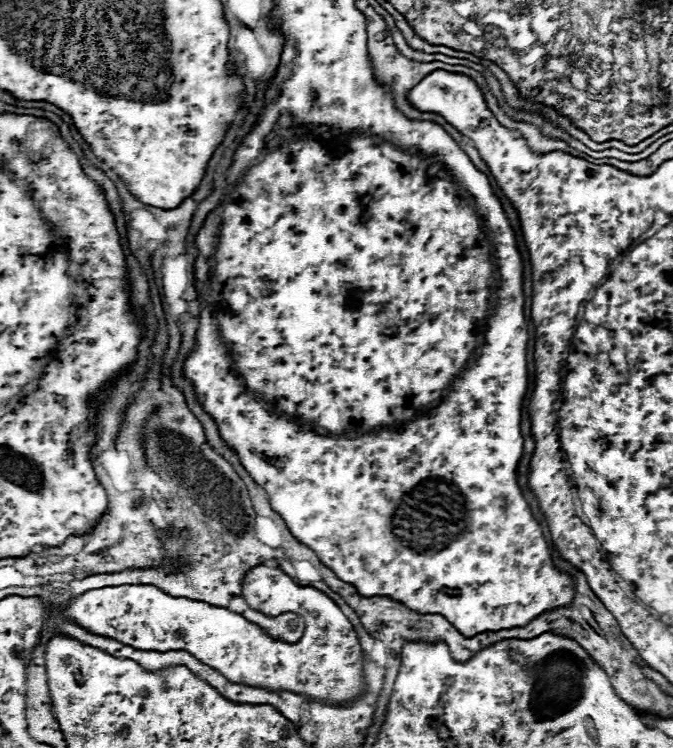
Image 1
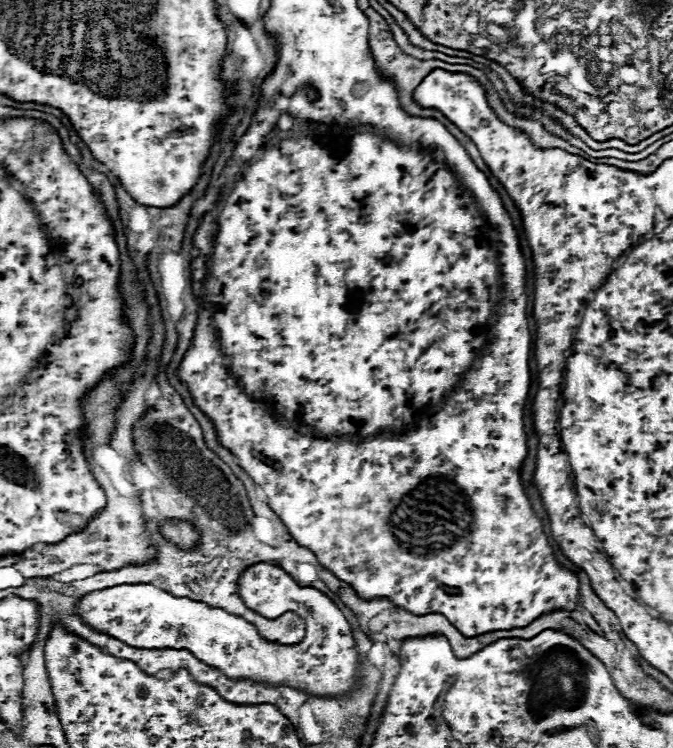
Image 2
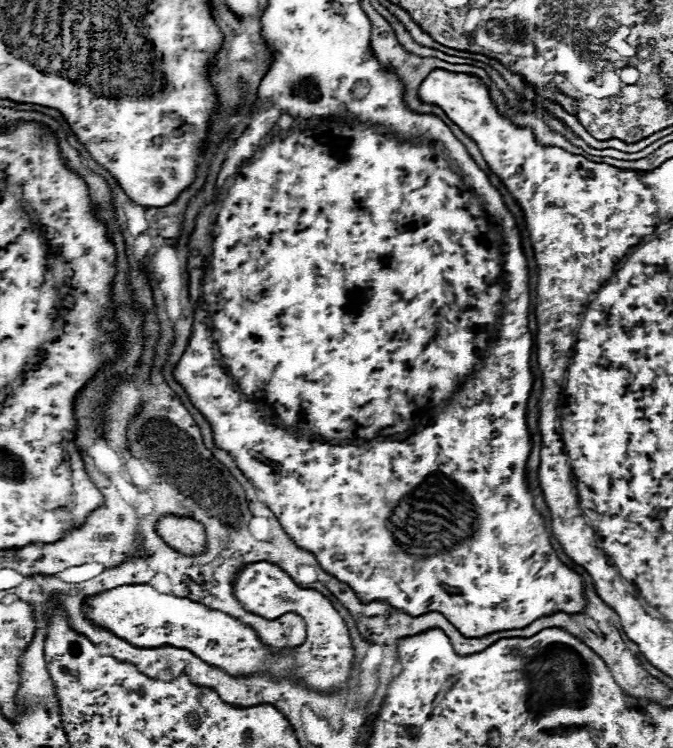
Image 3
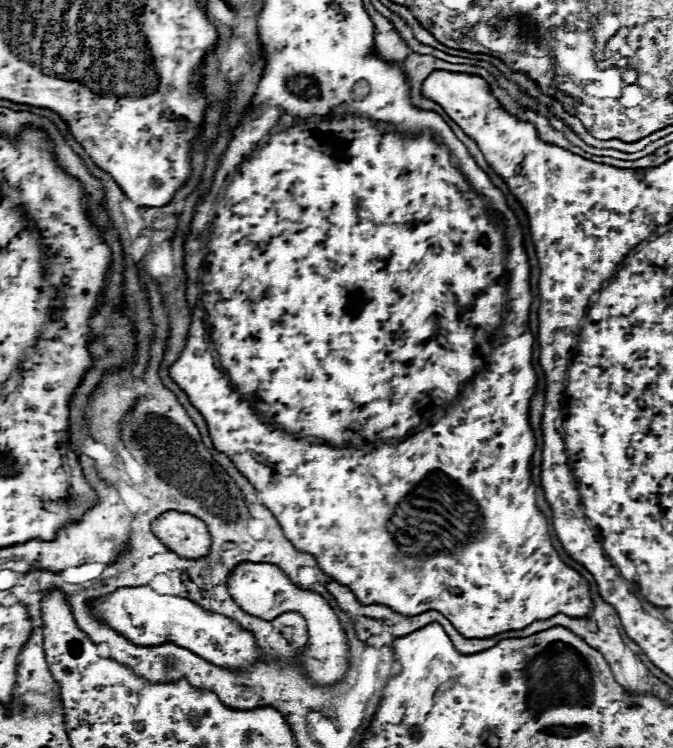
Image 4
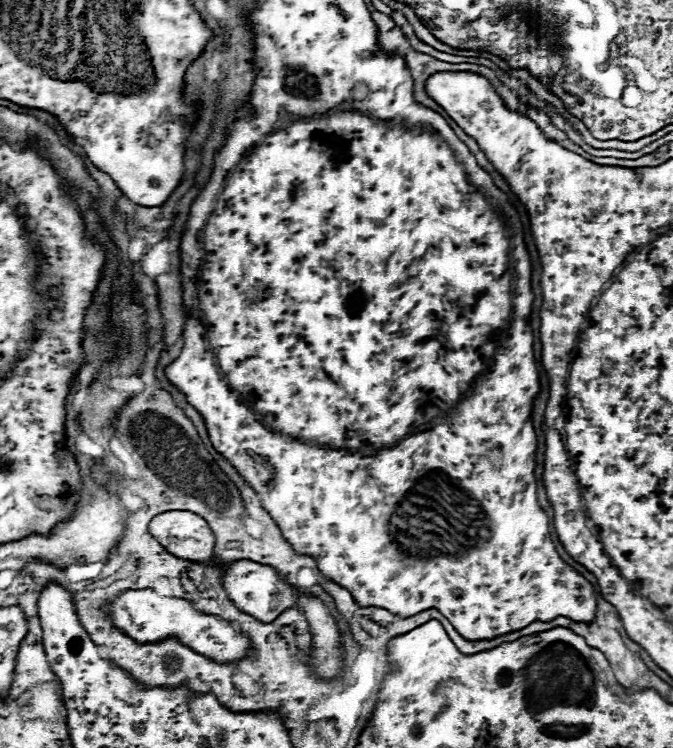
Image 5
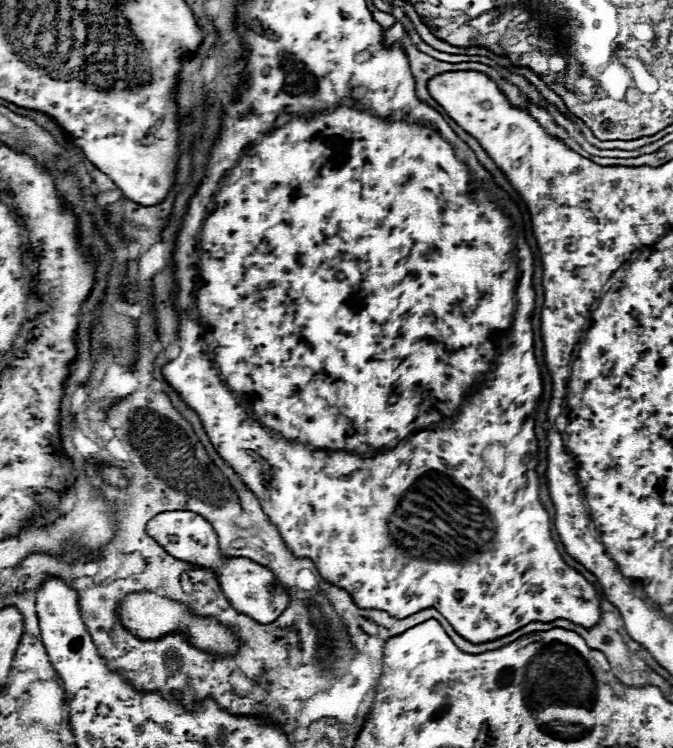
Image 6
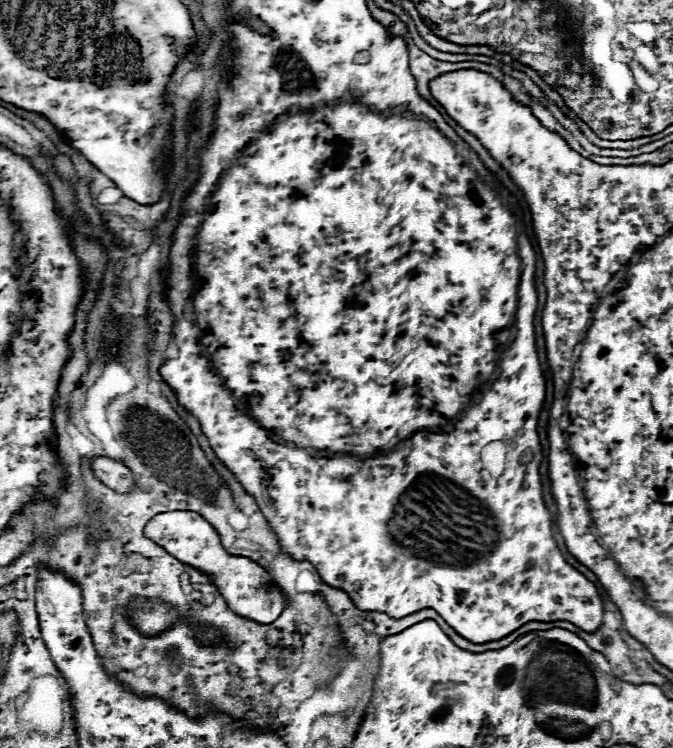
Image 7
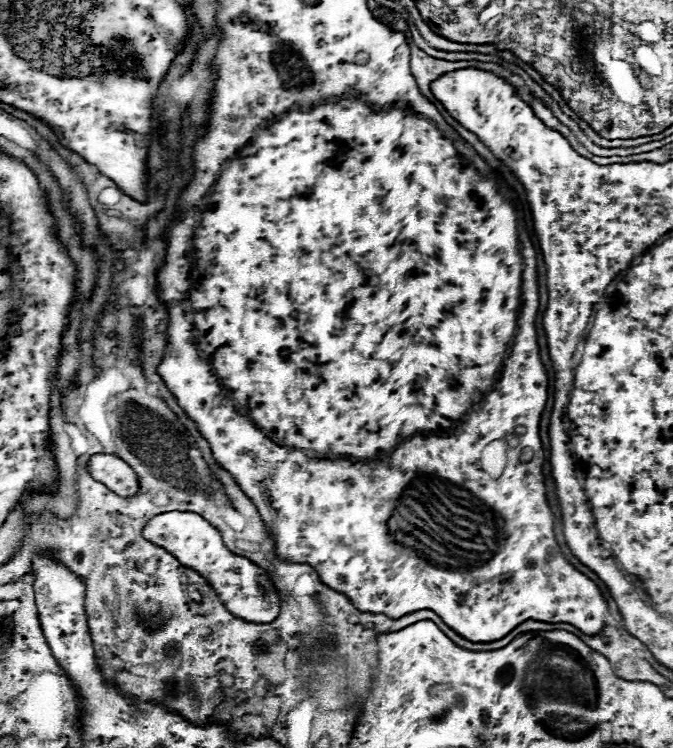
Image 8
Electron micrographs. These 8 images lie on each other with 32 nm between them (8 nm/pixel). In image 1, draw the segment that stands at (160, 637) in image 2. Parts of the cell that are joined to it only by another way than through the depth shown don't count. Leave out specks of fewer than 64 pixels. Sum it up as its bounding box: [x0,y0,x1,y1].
[66,564,364,704]

